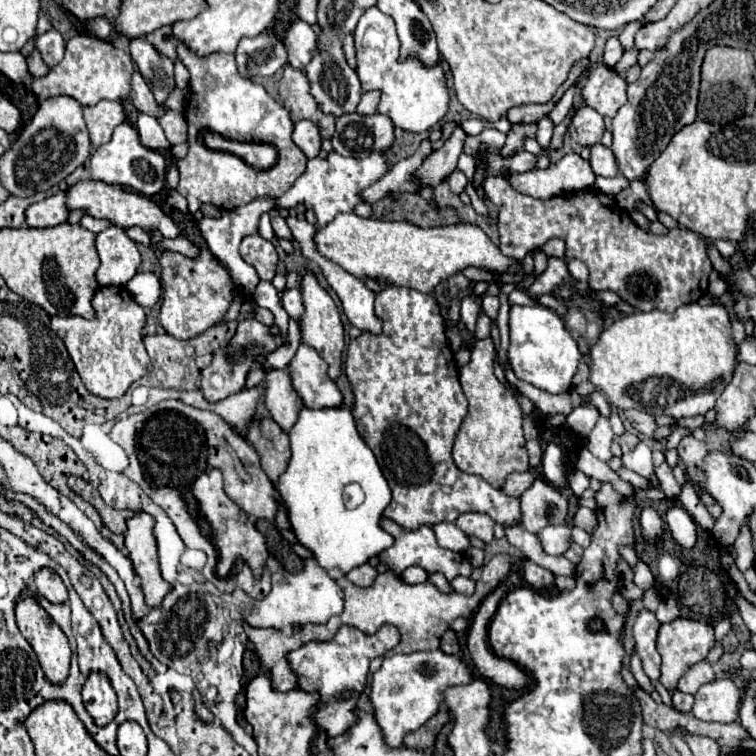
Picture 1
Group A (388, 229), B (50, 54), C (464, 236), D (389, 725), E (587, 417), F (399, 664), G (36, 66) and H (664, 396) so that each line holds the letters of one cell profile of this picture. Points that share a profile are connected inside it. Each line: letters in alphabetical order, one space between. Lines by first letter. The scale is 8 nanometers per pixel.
A C
B
D F
E
G
H

